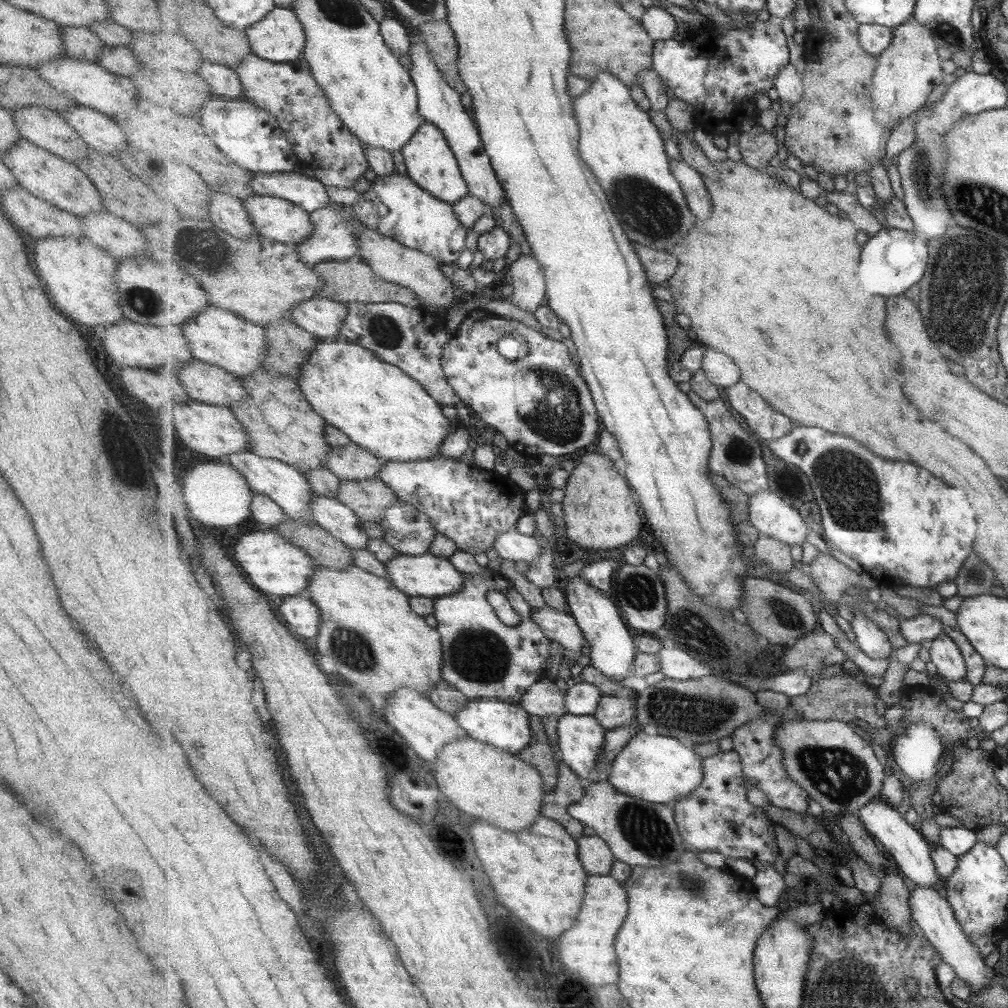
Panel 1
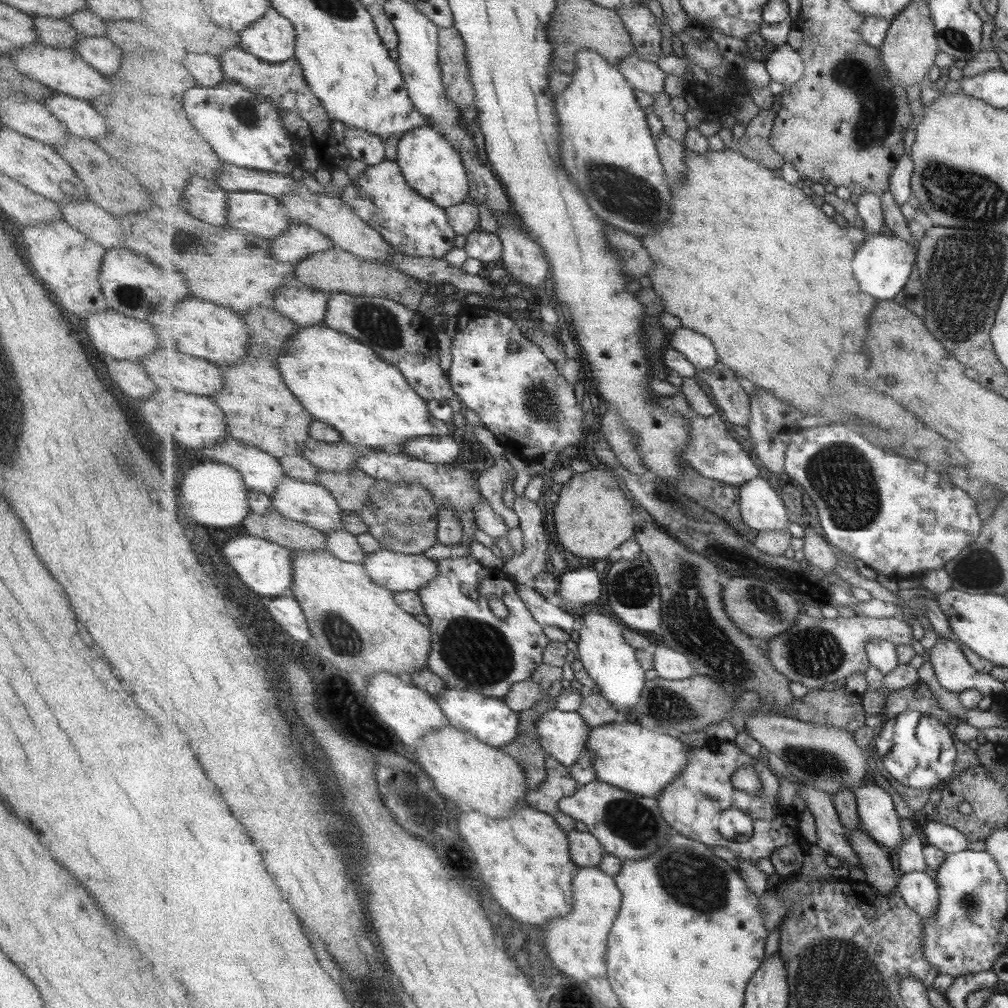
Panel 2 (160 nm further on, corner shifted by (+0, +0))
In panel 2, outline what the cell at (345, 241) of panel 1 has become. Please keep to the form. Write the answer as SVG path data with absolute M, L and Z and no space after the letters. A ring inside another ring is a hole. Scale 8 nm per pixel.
M293 223L287 232L272 239L270 254L279 262L295 263L306 259L310 254L323 252L335 247L330 238L323 233L309 227Z

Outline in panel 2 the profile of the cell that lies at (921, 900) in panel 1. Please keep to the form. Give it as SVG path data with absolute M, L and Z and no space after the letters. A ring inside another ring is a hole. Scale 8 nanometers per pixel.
M930 871L904 873L897 885L906 903L914 908L919 916L924 920L933 920L939 910L939 891L933 873Z

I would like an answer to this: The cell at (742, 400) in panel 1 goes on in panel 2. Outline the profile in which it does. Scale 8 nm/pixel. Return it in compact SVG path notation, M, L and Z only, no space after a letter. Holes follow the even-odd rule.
M719 358L712 369L697 370L696 377L709 386L714 404L721 408L727 422L745 427L751 418L751 397L737 382L735 373Z

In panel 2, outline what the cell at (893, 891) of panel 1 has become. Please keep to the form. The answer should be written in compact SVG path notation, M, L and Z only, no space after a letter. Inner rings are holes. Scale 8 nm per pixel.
M863 828L853 829L847 832L849 844L853 847L854 853L859 857L861 866L866 873L865 882L873 886L882 894L890 895L899 884L893 877L893 862L891 855Z

